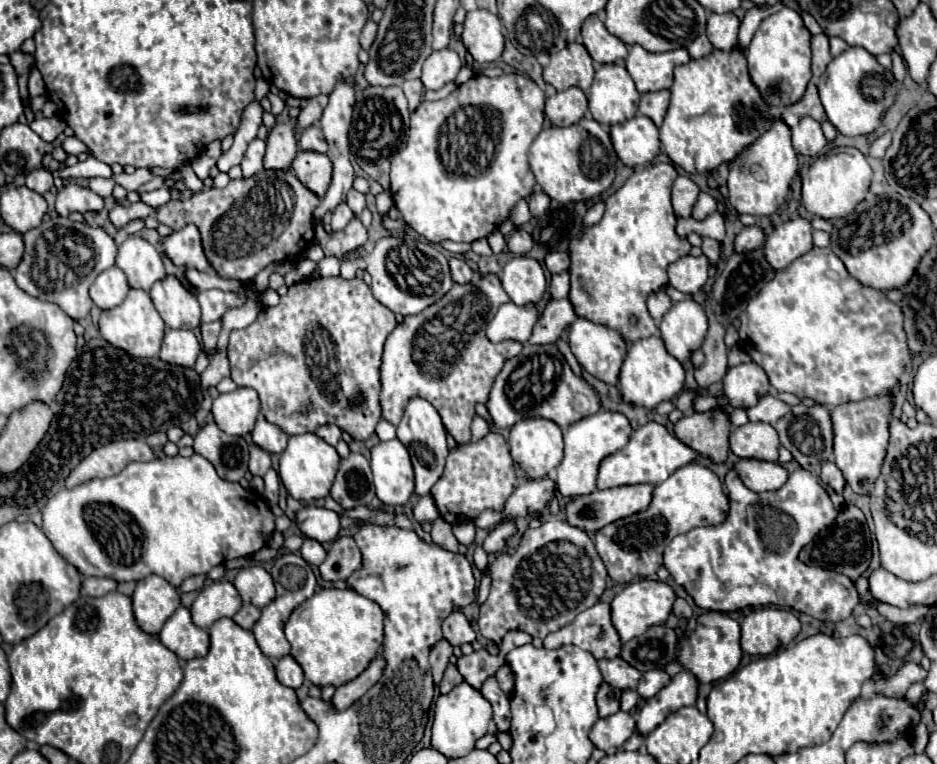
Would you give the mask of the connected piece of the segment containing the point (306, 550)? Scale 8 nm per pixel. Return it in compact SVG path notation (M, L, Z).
M310 538L304 540L304 544L302 544L302 548L300 548L300 554L302 554L302 558L304 558L308 564L314 564L314 566L320 566L322 560L326 558L326 550L322 548L322 544L316 542L316 540L310 540Z

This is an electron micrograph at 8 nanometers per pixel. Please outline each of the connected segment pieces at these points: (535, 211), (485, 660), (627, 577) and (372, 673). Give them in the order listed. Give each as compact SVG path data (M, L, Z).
M534 192L532 196L528 196L528 208L532 216L542 216L548 206L550 206L550 198L544 192Z
M478 650L478 652L472 652L470 656L460 656L456 666L458 666L458 672L472 688L482 688L482 684L490 676L496 676L498 668L503 664L504 658L500 654L492 656L486 650Z
M692 462L678 468L668 480L654 488L654 498L648 510L600 528L594 542L600 558L606 564L608 576L618 584L628 584L634 578L648 578L656 574L662 564L662 552L674 536L698 526L720 524L726 520L726 514L728 496L724 494L722 482L712 470Z
M378 656L376 660L370 662L370 666L358 678L336 688L336 694L332 696L332 708L336 712L342 712L342 710L350 708L350 704L358 702L380 680L382 670L384 670L384 660L382 660L382 656Z

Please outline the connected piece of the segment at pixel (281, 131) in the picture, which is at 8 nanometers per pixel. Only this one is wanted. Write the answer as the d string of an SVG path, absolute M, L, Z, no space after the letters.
M276 124L266 140L264 168L268 170L290 170L294 156L300 152L292 124Z

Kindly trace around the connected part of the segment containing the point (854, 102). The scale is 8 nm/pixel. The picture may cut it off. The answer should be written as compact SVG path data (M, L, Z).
M850 46L836 56L826 72L820 76L818 92L828 120L844 136L866 136L878 128L884 112L896 100L894 74L878 64L878 60L864 48Z

